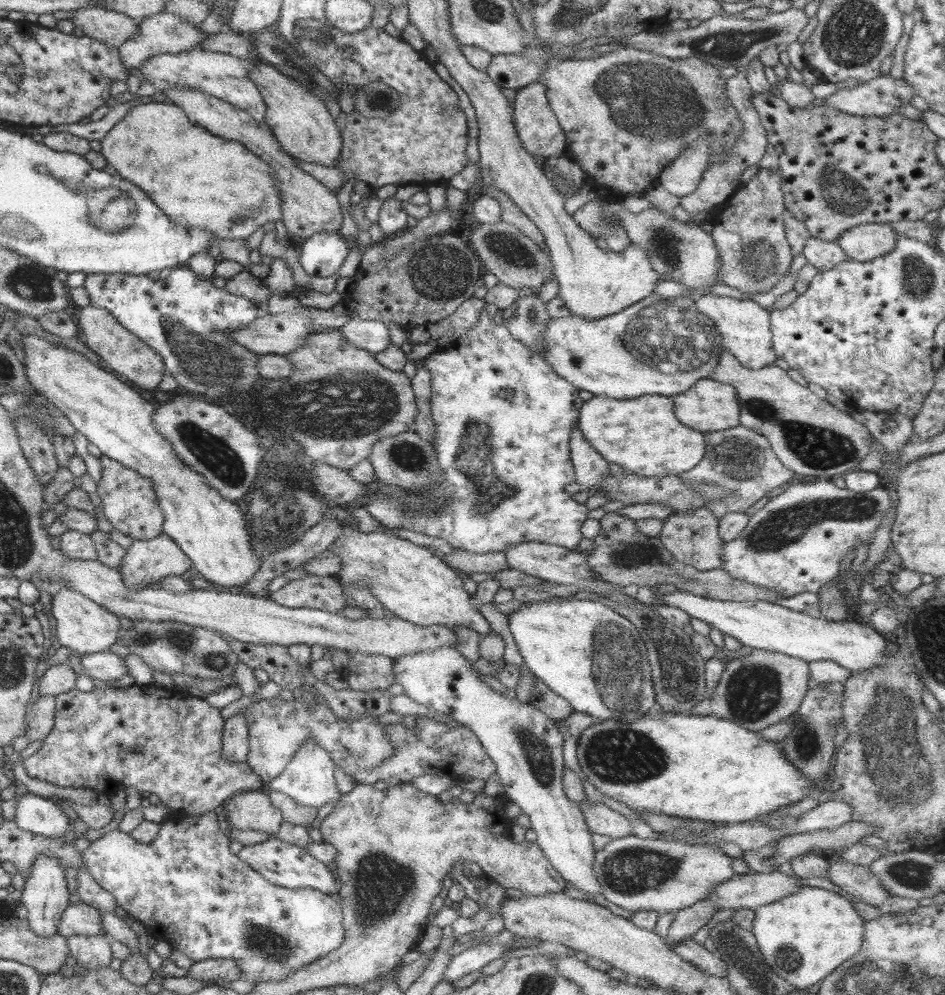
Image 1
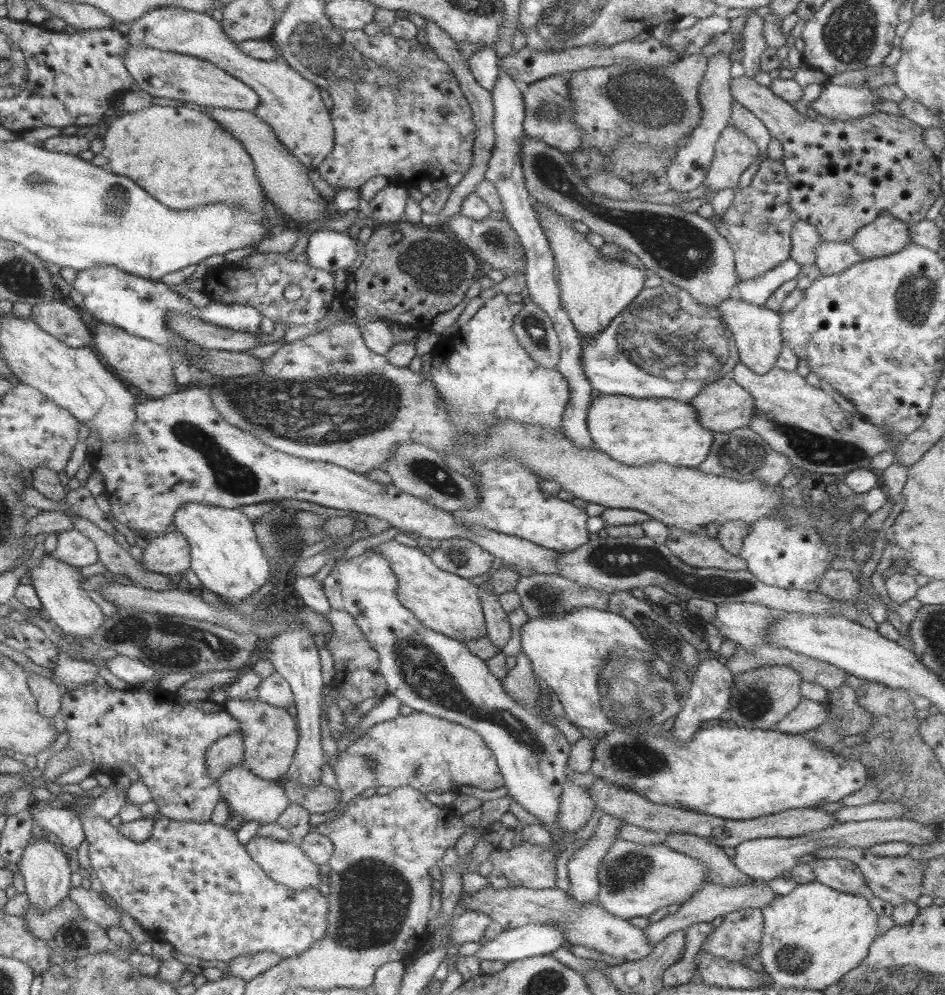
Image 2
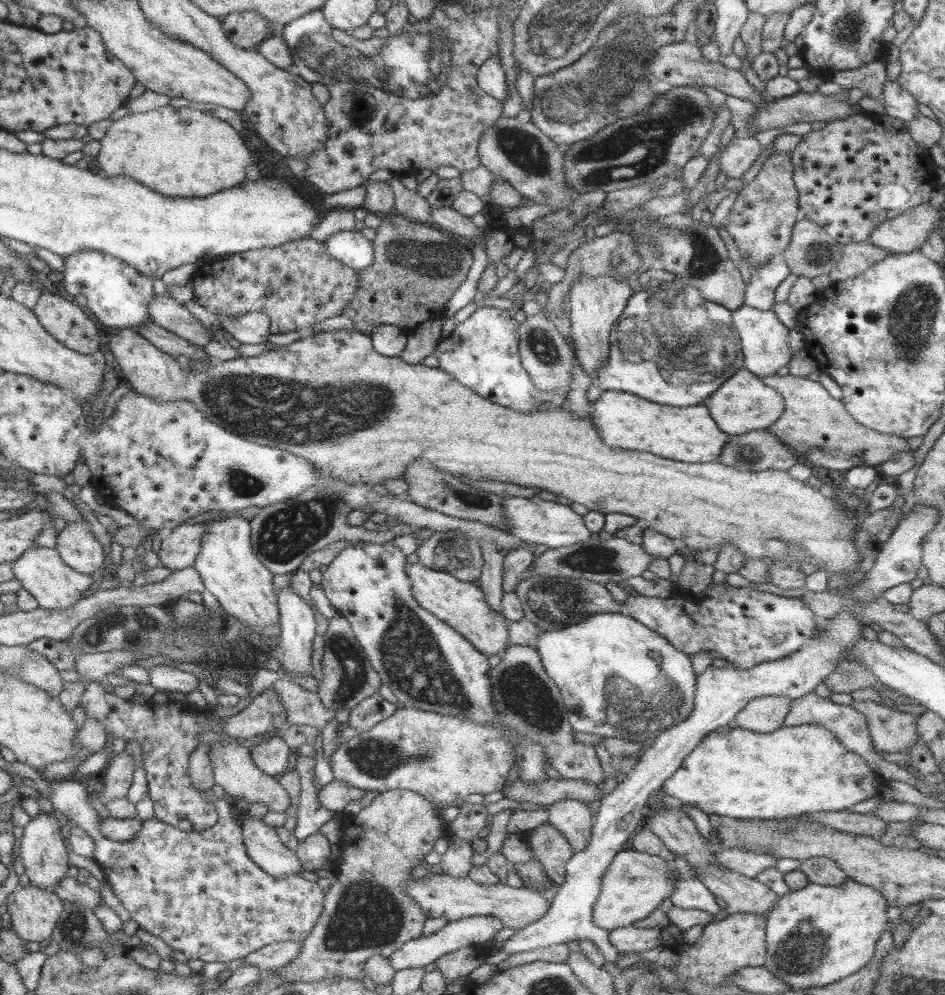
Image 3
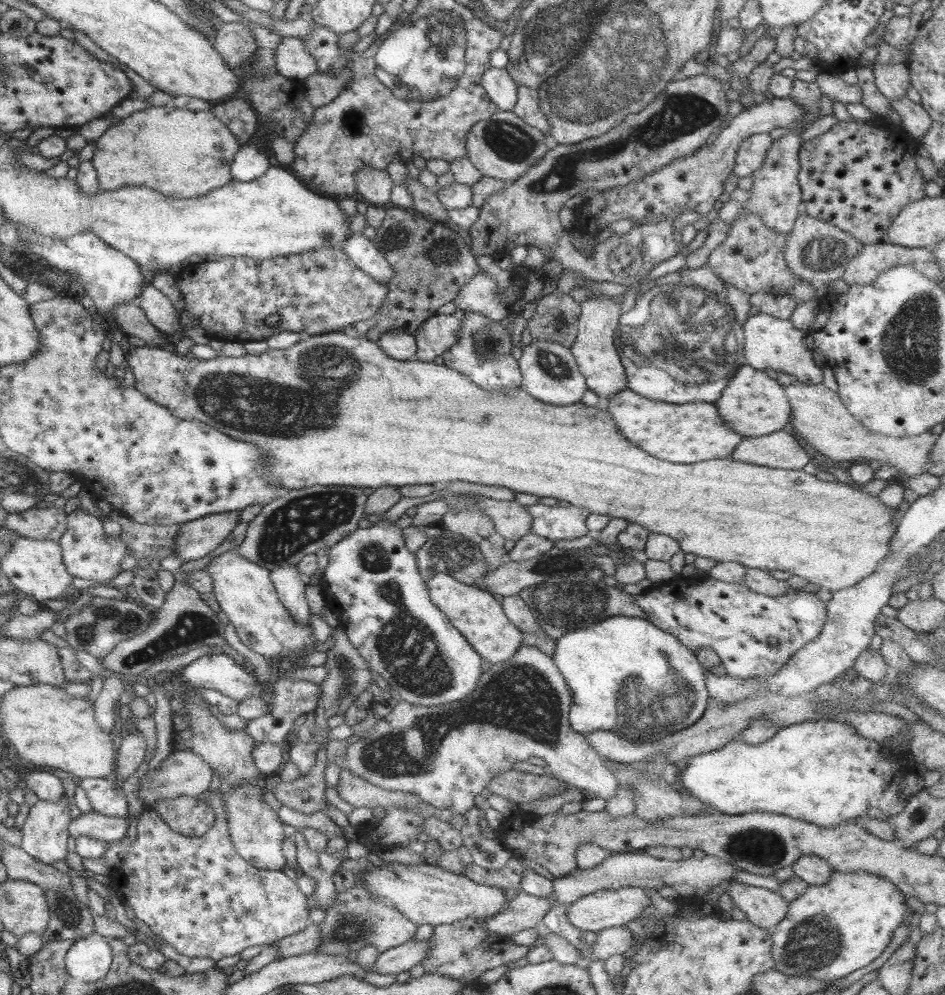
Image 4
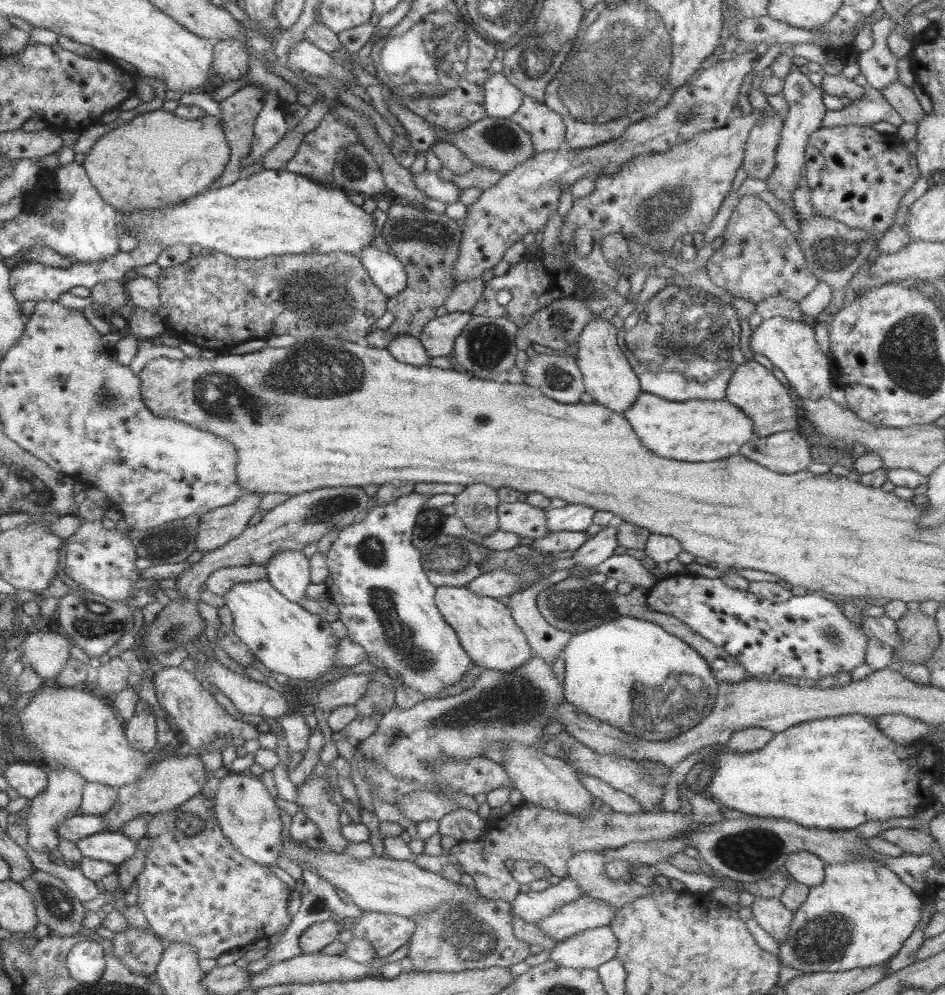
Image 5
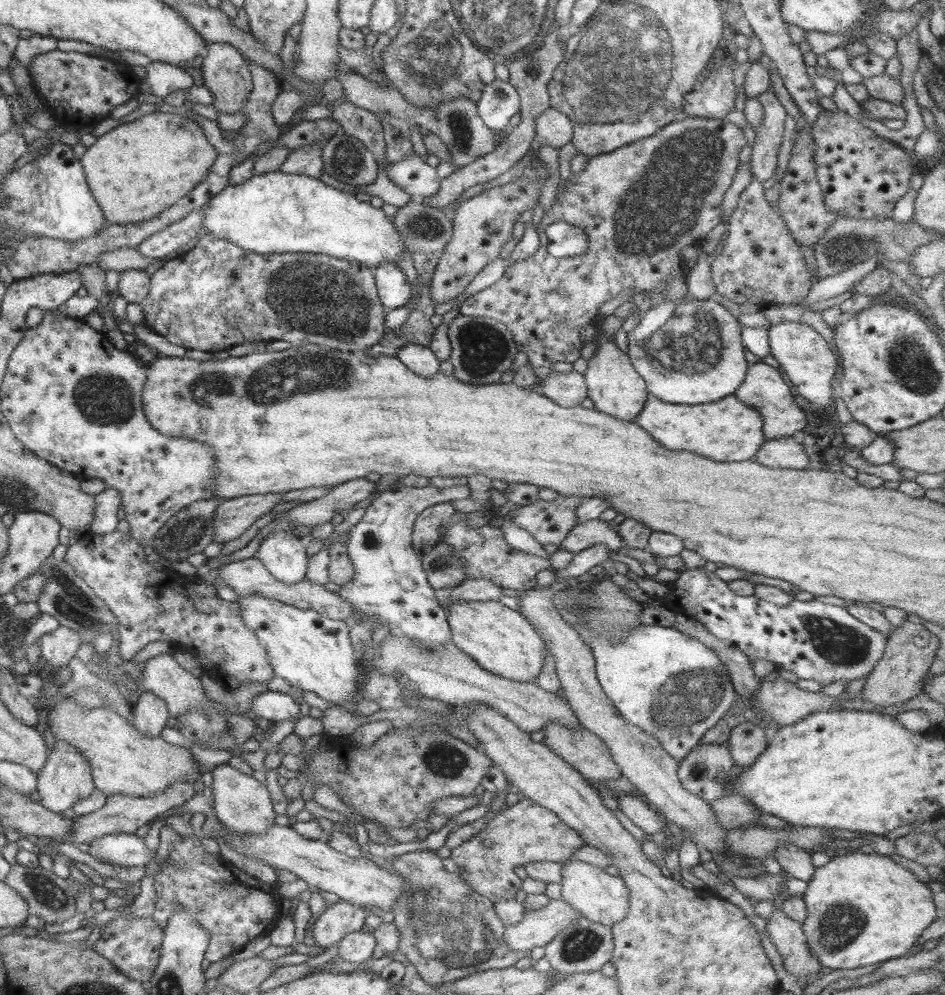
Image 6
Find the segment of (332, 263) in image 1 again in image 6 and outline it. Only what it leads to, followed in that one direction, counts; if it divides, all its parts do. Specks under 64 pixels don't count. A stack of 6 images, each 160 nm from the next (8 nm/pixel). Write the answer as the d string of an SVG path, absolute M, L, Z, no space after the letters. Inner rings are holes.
M383 262L374 269L379 300L388 308L405 306L412 297L412 286L394 262Z

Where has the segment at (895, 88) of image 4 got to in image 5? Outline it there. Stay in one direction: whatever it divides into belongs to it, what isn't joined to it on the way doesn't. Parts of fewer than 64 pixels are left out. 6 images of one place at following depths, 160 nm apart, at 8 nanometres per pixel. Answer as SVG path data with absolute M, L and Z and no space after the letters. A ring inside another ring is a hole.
M888 16L876 20L870 26L870 30L873 31L874 46L866 52L861 52L857 59L858 70L862 76L865 76L871 87L879 91L898 79L897 58L888 48L889 34L895 24L896 21Z

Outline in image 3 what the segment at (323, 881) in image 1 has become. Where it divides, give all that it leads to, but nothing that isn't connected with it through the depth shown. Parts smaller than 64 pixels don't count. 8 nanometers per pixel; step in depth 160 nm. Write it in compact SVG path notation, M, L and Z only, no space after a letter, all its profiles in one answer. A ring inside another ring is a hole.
M247 814L241 827L246 852L261 870L276 878L304 872L302 861L298 861L294 850L282 844L273 826Z

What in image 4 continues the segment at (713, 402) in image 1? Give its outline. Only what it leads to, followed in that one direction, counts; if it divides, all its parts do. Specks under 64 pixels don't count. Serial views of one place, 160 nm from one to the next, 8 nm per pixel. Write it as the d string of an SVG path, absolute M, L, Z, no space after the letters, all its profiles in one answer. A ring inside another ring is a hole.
M750 365L741 366L736 371L714 405L718 408L722 420L730 426L730 430L743 437L766 436L785 429L790 422L790 402L782 386L764 371L756 370Z

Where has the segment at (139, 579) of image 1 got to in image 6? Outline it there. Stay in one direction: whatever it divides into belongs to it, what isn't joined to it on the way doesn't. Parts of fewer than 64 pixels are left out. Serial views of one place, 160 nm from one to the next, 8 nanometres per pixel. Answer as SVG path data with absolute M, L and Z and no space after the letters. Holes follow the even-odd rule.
M283 493L249 494L221 500L212 517L213 541L224 544L239 538L281 500Z

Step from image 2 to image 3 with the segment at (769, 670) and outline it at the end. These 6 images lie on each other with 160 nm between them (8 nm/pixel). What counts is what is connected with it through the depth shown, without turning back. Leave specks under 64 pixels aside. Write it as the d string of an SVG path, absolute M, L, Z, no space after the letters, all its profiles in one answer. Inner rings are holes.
M764 696L750 701L736 716L736 726L768 734L783 726L792 698Z

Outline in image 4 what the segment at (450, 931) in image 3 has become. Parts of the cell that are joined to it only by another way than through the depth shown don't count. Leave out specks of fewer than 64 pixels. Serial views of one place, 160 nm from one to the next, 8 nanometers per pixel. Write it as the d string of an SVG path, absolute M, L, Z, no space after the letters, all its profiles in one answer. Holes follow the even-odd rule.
M526 893L512 895L508 906L495 917L486 917L482 926L486 932L512 937L530 928L542 928L543 918L550 913L552 902ZM413 939L386 950L378 955L372 970L380 974L396 975L408 971L412 966L421 964L421 960L428 956L432 942L434 940L416 941Z

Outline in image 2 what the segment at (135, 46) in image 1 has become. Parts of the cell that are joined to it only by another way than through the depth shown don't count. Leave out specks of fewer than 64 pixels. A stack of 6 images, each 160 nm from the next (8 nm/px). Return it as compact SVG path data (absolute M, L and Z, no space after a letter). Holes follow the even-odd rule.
M158 7L146 11L139 19L133 20L125 27L130 46L150 47L154 50L174 51L186 56L194 56L204 61L214 63L214 66L225 70L238 80L245 82L259 96L258 106L253 113L272 127L278 140L303 164L316 168L332 152L334 146L334 131L331 113L320 98L319 86L306 80L297 70L294 70L283 60L258 60L246 56L222 30L220 22L211 14L194 12L182 7Z

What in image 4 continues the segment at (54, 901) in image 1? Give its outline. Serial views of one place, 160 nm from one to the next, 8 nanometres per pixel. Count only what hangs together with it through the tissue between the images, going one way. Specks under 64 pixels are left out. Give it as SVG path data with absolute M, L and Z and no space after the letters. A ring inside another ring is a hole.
M66 797L57 801L40 799L36 804L30 806L28 817L21 828L22 842L19 847L46 866L52 866L54 862L65 861L71 820L70 802Z

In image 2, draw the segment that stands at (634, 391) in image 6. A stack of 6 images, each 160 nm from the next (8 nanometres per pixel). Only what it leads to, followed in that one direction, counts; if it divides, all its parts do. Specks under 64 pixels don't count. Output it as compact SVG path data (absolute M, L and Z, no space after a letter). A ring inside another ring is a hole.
M534 200L534 210L548 237L554 258L561 301L574 328L583 338L602 332L644 288L648 273L621 258L605 258L599 249L588 243L586 235L574 230L572 220L543 202Z

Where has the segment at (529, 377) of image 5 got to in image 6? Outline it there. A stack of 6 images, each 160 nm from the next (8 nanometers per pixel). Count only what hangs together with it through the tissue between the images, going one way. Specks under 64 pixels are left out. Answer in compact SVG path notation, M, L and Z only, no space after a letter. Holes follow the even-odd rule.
M574 369L570 372L553 370L539 384L537 390L564 408L578 406L587 398L587 385L584 375Z

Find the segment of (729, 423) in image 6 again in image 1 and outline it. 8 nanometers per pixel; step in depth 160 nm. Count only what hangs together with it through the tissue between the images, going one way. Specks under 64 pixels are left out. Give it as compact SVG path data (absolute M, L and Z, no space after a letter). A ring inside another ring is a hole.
M593 396L580 406L578 428L588 444L604 456L604 460L620 464L640 476L663 477L668 473L679 475L684 471L694 469L704 458L706 444L704 434L683 426L674 414L674 404L666 396L642 396L642 398L622 399L600 398Z

